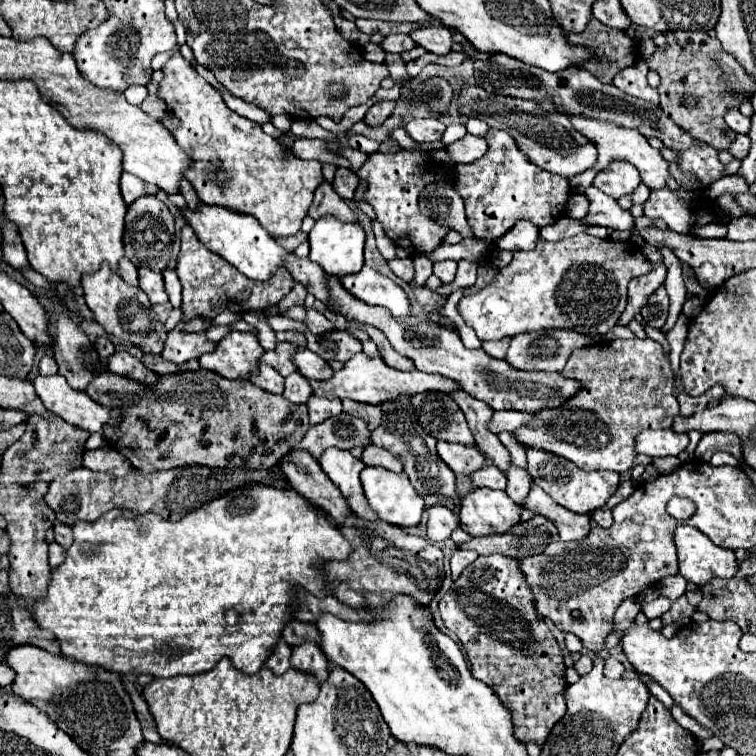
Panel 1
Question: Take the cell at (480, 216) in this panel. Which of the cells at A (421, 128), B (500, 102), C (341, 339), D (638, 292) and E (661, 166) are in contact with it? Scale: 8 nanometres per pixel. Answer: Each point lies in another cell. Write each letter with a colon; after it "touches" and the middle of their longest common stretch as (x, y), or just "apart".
A: apart
B: touches (524, 153)
C: apart
D: apart
E: touches (570, 185)

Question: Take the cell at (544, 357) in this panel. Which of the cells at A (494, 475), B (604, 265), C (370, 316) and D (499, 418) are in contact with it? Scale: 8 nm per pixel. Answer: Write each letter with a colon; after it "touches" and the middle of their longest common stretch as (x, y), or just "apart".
A: apart
B: touches (567, 329)
C: touches (530, 370)
D: apart

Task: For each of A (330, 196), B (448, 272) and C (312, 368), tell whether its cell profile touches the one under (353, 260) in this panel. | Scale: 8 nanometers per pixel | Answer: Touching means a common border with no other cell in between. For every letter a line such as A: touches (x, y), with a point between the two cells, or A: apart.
A: touches (336, 218)
B: apart
C: apart

